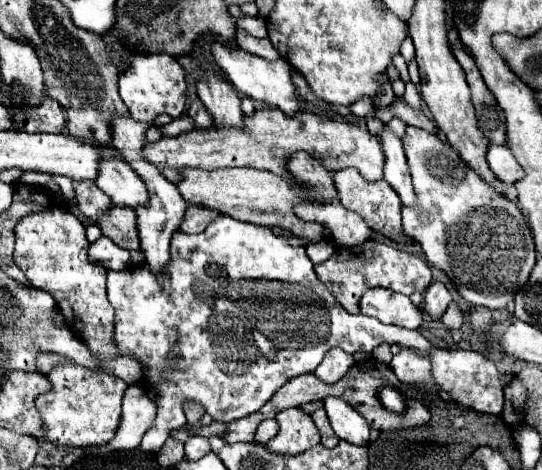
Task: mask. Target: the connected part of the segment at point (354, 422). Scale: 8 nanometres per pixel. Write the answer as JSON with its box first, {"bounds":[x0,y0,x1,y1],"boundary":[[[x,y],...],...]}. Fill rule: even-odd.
{"bounds":[324,397,370,445],"boundary":[[[336,397],[324,399],[324,409],[328,413],[328,419],[332,423],[334,433],[340,439],[346,439],[354,445],[366,445],[370,437],[370,426],[357,411],[354,411],[348,403]]]}

